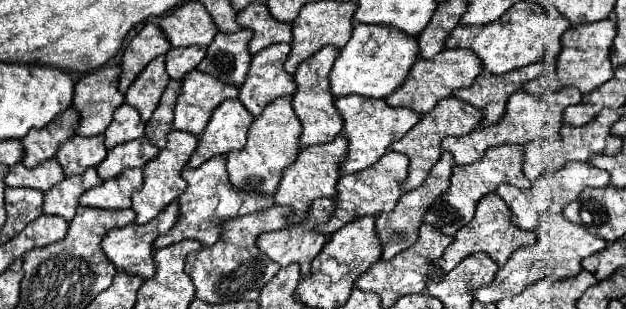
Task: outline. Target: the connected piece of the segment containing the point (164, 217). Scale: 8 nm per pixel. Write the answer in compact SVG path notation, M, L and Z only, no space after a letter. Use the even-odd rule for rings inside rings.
M168 204L152 222L148 224L128 224L124 228L114 228L102 238L102 250L108 256L108 260L116 266L116 270L122 270L130 276L140 276L142 280L150 280L154 276L154 262L152 262L152 242L156 236L168 232L178 218L178 204Z

